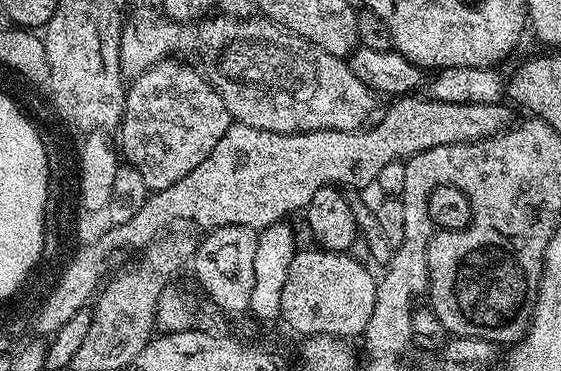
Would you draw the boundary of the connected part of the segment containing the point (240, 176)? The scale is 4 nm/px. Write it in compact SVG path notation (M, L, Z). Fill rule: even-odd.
M400 96L389 101L392 103L389 104L388 111L380 119L377 117L367 128L358 130L307 130L304 134L279 134L273 130L233 124L226 136L214 144L214 152L210 152L210 156L206 156L206 160L202 160L194 172L186 172L186 176L182 176L178 184L170 184L170 188L149 193L146 204L142 204L142 209L134 215L134 220L126 220L126 224L117 226L109 225L100 239L78 252L72 261L72 270L68 270L68 274L64 274L64 282L60 282L60 290L52 294L52 302L48 302L44 318L40 318L40 326L44 326L44 330L52 330L52 326L62 328L66 324L64 318L70 321L79 310L85 309L97 297L104 265L115 250L143 251L144 247L157 241L165 231L172 228L167 226L172 226L175 222L193 222L196 226L204 226L205 231L217 230L220 226L249 226L259 232L276 222L285 221L289 217L287 214L292 214L295 210L303 211L310 200L314 200L314 192L318 192L318 188L334 186L363 191L364 186L371 187L375 183L378 172L386 168L386 164L413 158L418 152L426 152L435 146L480 142L484 138L504 133L514 122L513 107L508 104L448 104L446 100L416 97L420 96Z

